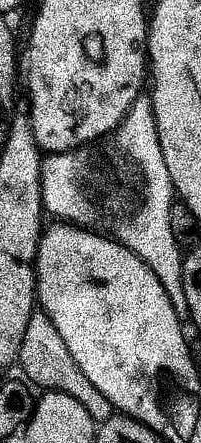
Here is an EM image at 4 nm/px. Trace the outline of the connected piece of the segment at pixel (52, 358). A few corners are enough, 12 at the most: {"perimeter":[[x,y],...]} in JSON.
{"perimeter":[[30,317],[18,367],[33,388],[66,393],[97,425],[112,403],[78,369],[54,321]]}

